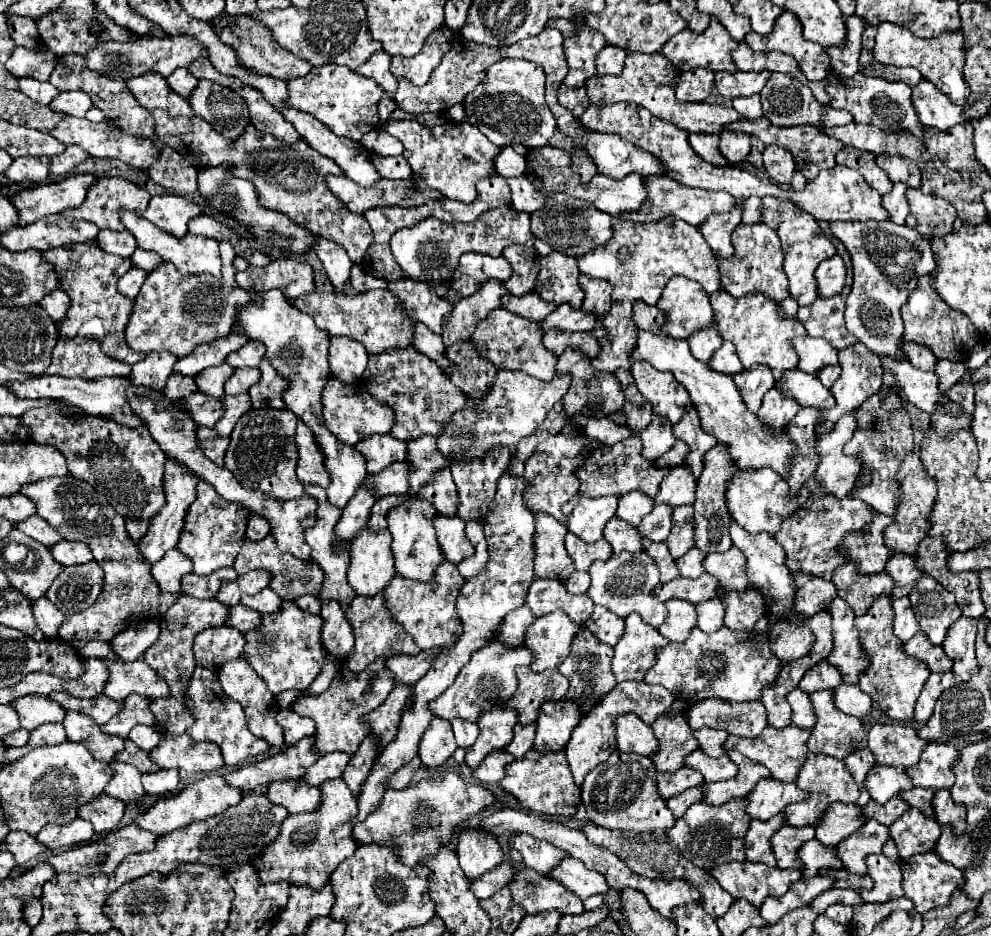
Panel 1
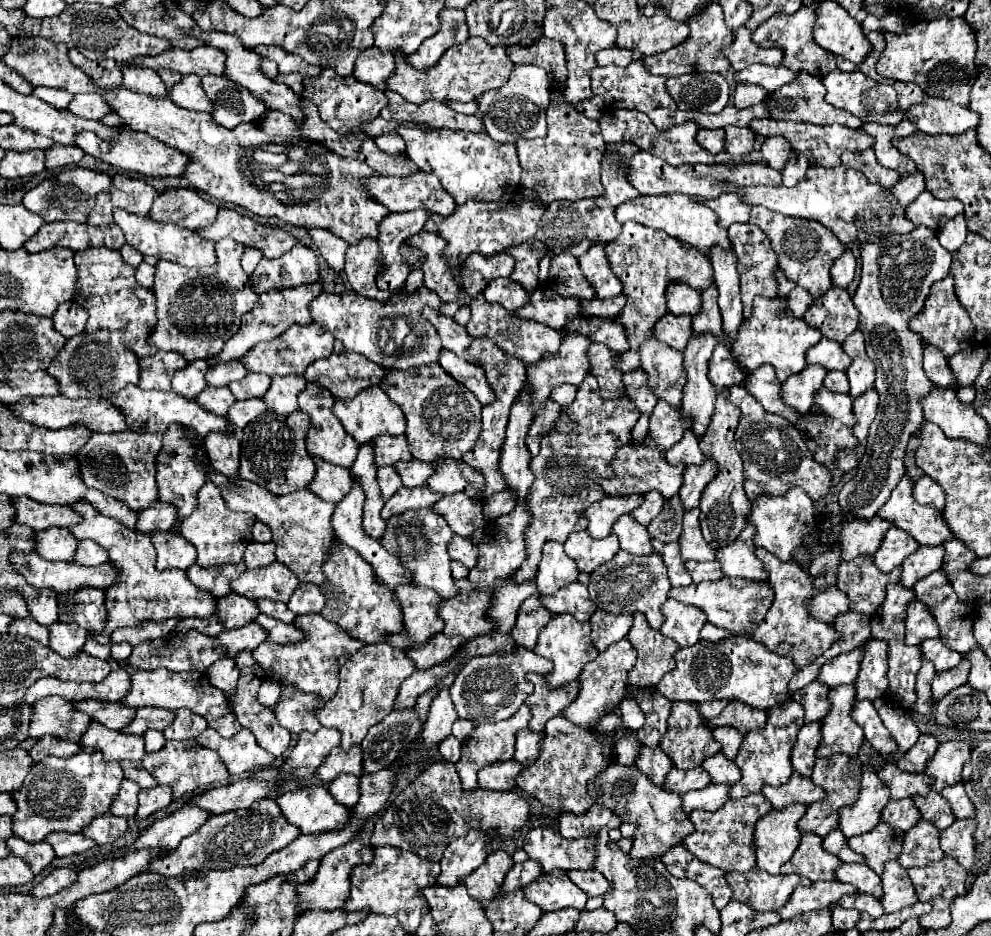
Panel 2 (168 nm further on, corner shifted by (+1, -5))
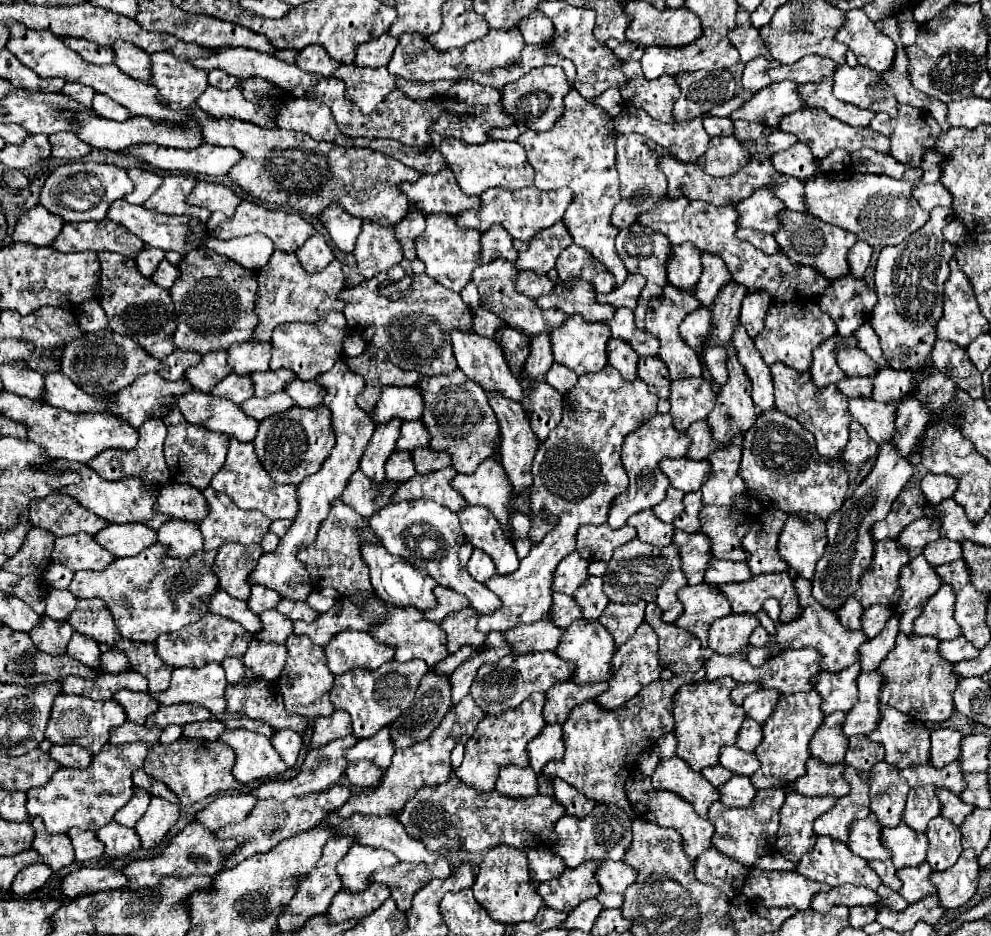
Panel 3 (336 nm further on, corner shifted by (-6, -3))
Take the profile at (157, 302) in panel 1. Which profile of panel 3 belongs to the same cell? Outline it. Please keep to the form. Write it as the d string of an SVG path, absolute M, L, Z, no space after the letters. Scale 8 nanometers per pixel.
M207 248L185 254L179 264L181 276L171 286L171 298L175 304L175 346L181 350L195 350L199 354L227 350L235 342L251 338L259 318L255 314L257 298L257 272L247 270L241 264L219 256Z

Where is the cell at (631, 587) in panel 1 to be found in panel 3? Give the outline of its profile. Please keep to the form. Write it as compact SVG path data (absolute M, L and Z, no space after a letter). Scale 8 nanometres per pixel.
M631 540L619 548L609 562L609 570L603 576L603 590L611 602L633 604L639 600L655 602L663 610L663 622L673 624L683 614L683 604L677 598L677 590L687 584L687 578L681 570L679 550L675 544L671 546L651 546L639 540Z

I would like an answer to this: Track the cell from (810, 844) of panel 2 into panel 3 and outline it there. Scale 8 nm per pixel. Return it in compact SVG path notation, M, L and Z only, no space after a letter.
M817 838L817 844L811 852L807 852L799 864L797 864L797 872L803 874L809 880L817 880L817 882L825 882L829 886L841 886L841 884L855 884L855 886L865 886L871 890L877 890L881 886L879 876L875 874L875 870L871 870L869 862L855 856L843 842L835 842L831 838Z

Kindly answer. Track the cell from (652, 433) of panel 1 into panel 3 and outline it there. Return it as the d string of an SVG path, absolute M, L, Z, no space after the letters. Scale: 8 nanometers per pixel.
M677 378L671 382L671 418L679 432L685 432L693 422L705 420L715 406L715 388L705 378Z

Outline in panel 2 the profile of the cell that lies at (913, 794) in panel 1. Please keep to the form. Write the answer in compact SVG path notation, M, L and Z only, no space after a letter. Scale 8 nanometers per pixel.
M930 790L926 796L914 796L912 800L914 800L916 808L920 810L922 818L932 822L938 830L948 828L956 820L950 810L950 804L944 800L944 796L940 796L934 790Z

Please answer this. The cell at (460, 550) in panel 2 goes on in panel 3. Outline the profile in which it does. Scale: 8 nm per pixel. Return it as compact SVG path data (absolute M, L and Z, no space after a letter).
M473 550L471 560L467 562L467 572L477 582L487 582L495 576L495 564L491 562L491 558L487 558L487 554L483 554L483 550Z

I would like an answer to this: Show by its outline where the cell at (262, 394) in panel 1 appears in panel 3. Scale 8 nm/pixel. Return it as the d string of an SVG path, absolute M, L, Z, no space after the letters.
M295 378L293 382L289 382L285 386L285 392L295 400L297 406L301 408L311 408L311 406L319 406L323 400L323 386L319 386L317 382L303 382L299 378Z

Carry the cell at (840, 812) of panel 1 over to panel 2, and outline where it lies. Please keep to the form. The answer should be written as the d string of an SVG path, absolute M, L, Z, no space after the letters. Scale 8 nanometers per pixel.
M864 764L862 772L864 774L862 774L860 798L856 800L856 804L840 808L838 828L844 832L846 838L870 832L880 822L880 812L890 800L888 786L878 780L876 770Z

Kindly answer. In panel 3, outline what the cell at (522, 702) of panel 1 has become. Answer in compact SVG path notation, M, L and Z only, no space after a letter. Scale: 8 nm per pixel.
M561 682L551 686L551 690L545 692L545 708L543 716L547 724L563 724L569 716L569 712L583 704L585 700L597 698L601 692L607 690L607 682L595 682L595 684L575 684L575 682Z

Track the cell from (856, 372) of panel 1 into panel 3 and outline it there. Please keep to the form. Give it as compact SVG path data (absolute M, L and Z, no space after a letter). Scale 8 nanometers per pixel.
M867 322L863 326L859 326L859 330L855 332L855 338L859 342L859 348L865 350L879 368L885 368L887 366L887 360L883 358L883 352L881 352L881 346L879 346L879 336L875 334L873 326Z

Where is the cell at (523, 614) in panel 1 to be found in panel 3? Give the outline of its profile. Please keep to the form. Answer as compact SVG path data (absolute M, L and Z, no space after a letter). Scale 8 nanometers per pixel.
M553 594L553 604L551 604L551 622L559 628L567 628L571 626L573 620L577 618L583 618L581 610L579 610L579 604L575 602L573 596L567 596L567 594Z

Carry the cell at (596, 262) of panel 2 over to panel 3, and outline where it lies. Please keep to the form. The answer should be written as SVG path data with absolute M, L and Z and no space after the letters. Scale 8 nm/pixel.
M571 92L565 100L565 114L547 132L523 130L515 140L527 152L531 166L535 168L535 186L539 190L557 190L569 186L573 202L565 212L565 226L571 232L577 246L589 250L599 262L603 262L615 276L617 286L627 278L627 268L615 250L617 228L611 224L611 212L621 200L619 178L615 170L615 130L613 118L599 106L587 102L579 92Z

